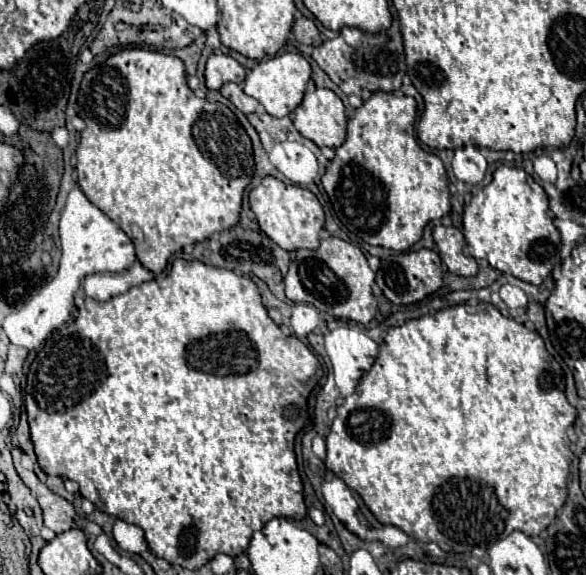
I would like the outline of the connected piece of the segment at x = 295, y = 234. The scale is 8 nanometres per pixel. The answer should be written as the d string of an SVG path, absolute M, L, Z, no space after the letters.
M266 176L256 188L250 190L248 200L250 200L252 212L256 214L260 230L280 248L288 252L304 250L304 248L306 250L318 248L320 230L324 228L324 210L318 198L310 190Z

